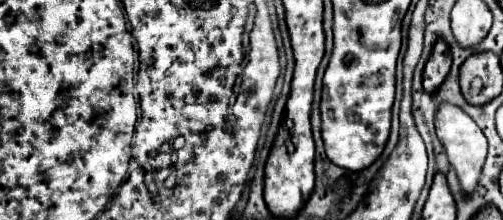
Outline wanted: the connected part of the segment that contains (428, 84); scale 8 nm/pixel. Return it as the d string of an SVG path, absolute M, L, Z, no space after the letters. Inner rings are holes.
M437 38L433 52L431 52L431 58L427 60L425 70L423 70L423 88L427 92L433 92L435 88L439 88L439 84L449 74L449 66L451 66L449 46L445 44L445 40Z

